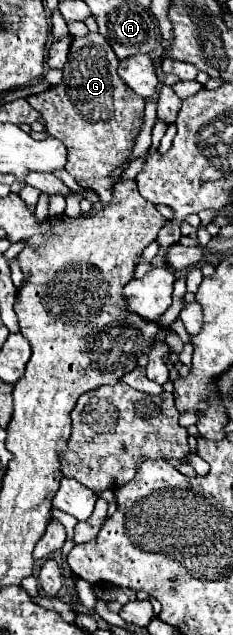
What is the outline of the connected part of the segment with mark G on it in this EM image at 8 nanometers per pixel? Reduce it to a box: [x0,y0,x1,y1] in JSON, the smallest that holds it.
[29,33,145,179]

